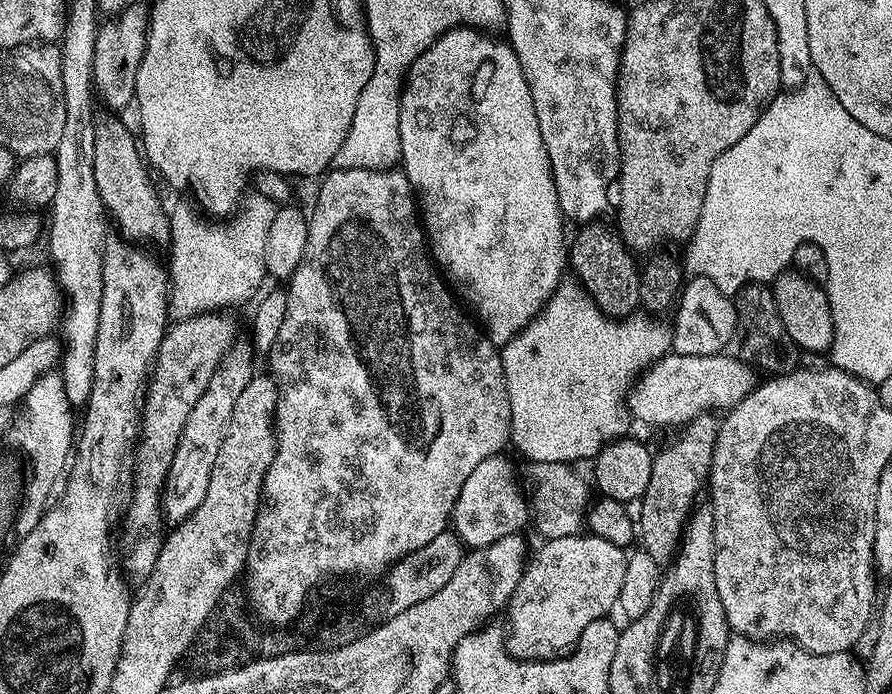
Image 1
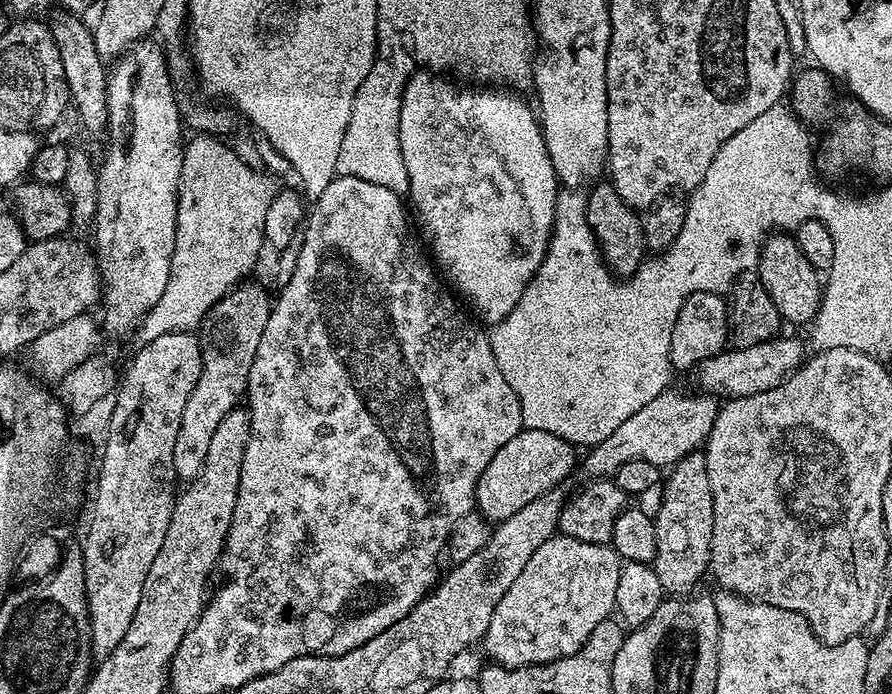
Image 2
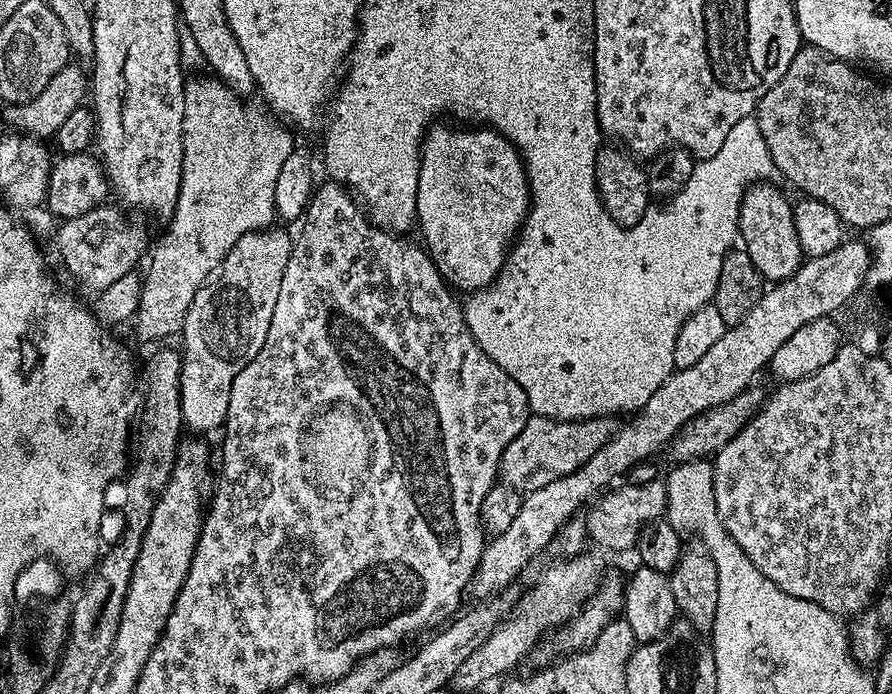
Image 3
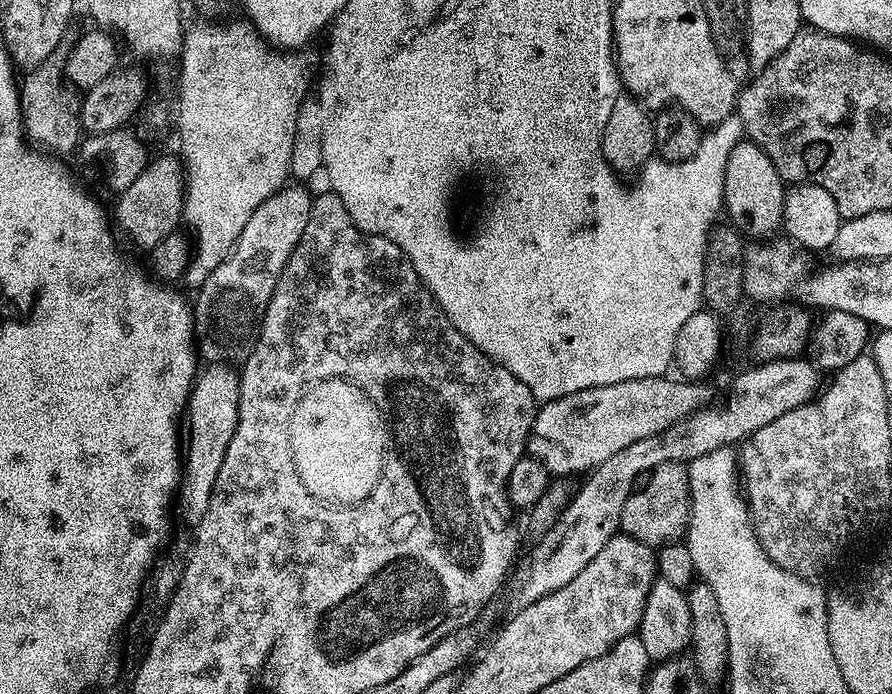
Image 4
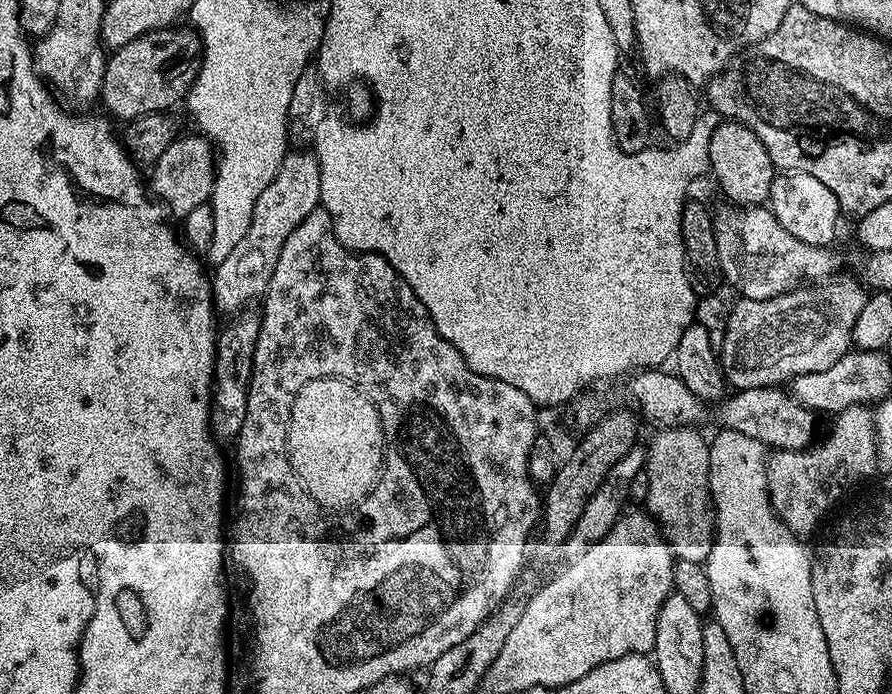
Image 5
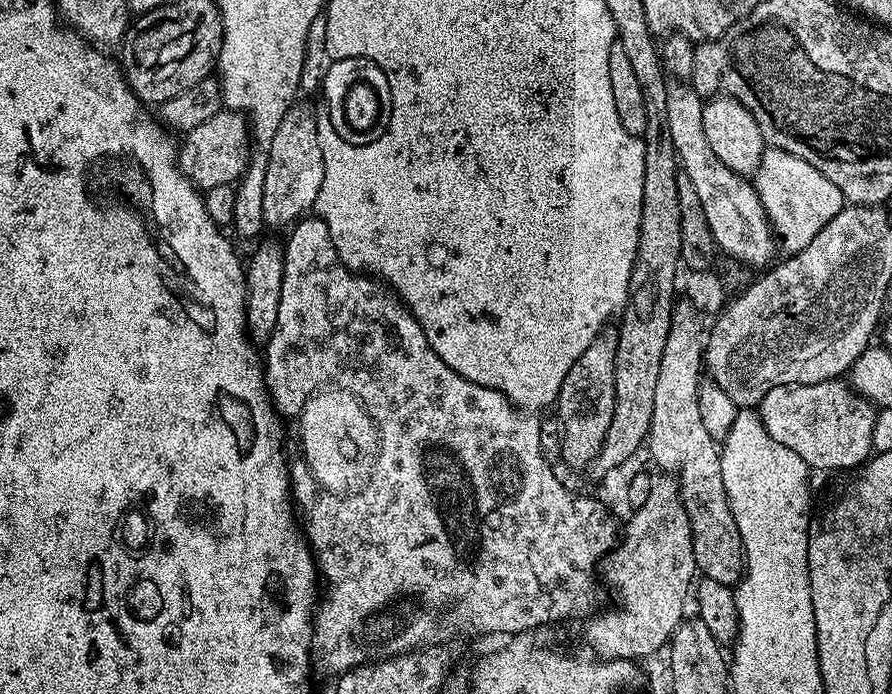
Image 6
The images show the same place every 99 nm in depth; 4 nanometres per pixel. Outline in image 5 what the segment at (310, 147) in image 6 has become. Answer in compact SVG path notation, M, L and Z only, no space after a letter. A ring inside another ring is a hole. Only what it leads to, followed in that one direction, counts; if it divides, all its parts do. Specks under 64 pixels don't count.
M289 151L278 174L274 174L274 182L270 182L270 186L266 186L266 190L258 194L250 230L246 230L242 242L238 242L238 246L230 250L230 255L222 263L215 265L216 276L214 272L211 277L212 299L221 313L243 312L263 297L274 274L274 266L278 266L278 254L282 254L282 246L286 246L286 238L294 234L296 227L305 220L306 214L319 207L320 163L316 160L315 151Z

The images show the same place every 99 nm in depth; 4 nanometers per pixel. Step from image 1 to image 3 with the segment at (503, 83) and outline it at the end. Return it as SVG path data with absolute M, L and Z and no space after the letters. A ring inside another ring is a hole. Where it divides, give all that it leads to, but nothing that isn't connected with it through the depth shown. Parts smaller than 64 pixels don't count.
M436 122L429 127L420 145L416 224L418 225L418 232L420 228L421 234L424 235L423 247L436 264L436 269L440 271L440 275L444 277L445 281L453 289L466 288L466 292L471 294L479 289L488 287L489 284L493 284L496 281L496 275L504 268L504 262L508 259L508 253L519 233L520 227L524 225L524 219L528 217L528 205L530 203L528 175L524 169L524 160L521 158L519 150L502 133L488 126L456 126L460 128L447 128L446 125L440 123L444 122Z

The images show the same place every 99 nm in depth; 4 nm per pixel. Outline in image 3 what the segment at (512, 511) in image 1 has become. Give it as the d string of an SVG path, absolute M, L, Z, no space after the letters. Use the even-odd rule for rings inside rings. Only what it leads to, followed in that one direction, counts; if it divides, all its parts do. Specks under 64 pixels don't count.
M529 415L526 426L506 446L500 459L499 479L517 488L521 494L527 494L554 482L554 478L562 478L578 466L590 462L594 454L612 437L613 421L608 418L595 420L551 420L545 416Z

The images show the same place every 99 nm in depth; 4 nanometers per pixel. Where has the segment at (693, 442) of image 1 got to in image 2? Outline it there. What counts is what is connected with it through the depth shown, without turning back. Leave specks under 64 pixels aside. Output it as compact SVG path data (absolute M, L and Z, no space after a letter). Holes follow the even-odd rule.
M697 450L683 456L680 461L671 465L669 474L663 481L664 497L654 511L656 522L656 556L652 560L652 568L658 574L658 582L662 582L665 593L676 598L684 598L697 591L696 583L710 572L712 563L712 531L714 530L714 502L710 490L710 478L706 470L703 451Z

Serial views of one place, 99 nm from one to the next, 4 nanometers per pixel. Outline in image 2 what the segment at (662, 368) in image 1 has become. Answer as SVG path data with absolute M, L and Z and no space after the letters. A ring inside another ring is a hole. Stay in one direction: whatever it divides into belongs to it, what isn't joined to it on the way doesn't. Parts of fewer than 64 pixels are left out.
M777 335L775 338L750 348L733 347L704 360L694 372L696 380L705 393L717 398L735 398L737 396L753 396L766 390L774 390L783 380L796 371L806 359L804 348L792 336Z

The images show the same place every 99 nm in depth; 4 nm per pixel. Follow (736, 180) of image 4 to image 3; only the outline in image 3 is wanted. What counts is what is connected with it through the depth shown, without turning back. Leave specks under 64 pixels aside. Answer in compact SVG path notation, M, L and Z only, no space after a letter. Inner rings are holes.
M757 182L746 189L738 214L738 240L742 250L750 254L750 262L754 262L761 277L768 282L790 279L805 259L798 242L798 230L794 230L793 201L788 201L774 185L772 182Z

